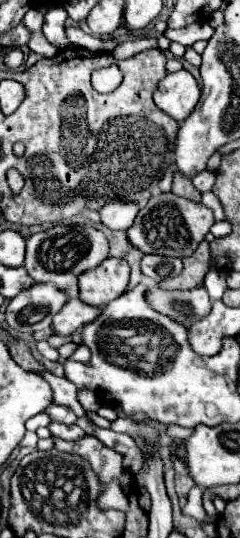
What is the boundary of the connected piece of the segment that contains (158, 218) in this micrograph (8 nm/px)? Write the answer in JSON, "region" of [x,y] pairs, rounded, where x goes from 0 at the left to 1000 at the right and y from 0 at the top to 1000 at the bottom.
{"region":[[[717,357],[650,361],[608,375],[608,383],[583,387],[567,413],[533,428],[533,446],[600,472],[683,472],[767,480],[817,465],[817,457],[850,446],[883,416],[892,416],[883,390],[858,387],[842,375],[800,375]]]}

